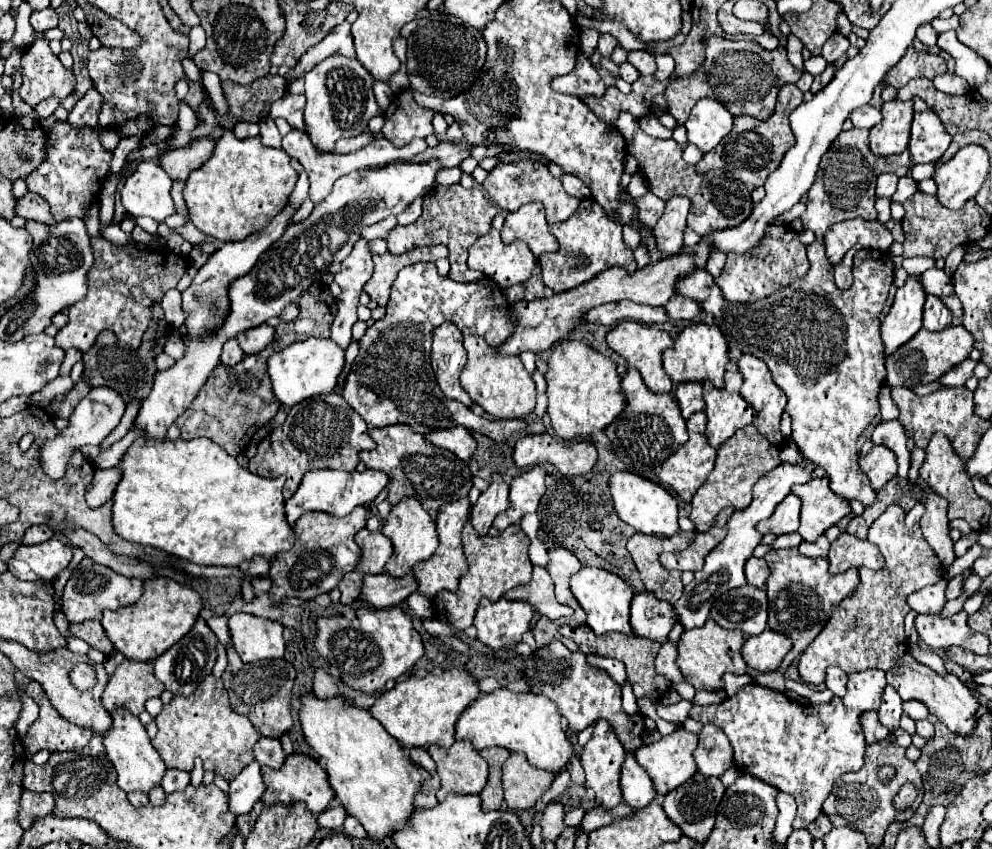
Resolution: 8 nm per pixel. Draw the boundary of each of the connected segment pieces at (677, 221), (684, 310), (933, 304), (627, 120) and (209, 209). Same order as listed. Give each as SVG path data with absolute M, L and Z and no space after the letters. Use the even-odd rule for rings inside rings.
M671 198L665 202L665 212L655 224L655 242L657 248L665 254L671 256L681 250L683 246L683 230L685 230L685 218L689 214L691 202L687 198Z
M675 294L663 308L671 320L693 320L701 312L701 306L697 302L679 294Z
M927 296L925 306L923 306L923 328L925 330L943 330L951 326L953 314L949 308L937 298L937 296Z
M621 112L621 114L619 114L619 120L615 122L615 126L619 128L619 132L623 134L623 138L625 138L627 142L633 138L635 130L639 128L637 118L635 118L635 116L631 116L631 114L627 114L627 112Z
M223 132L223 136L215 142L215 150L211 158L191 172L191 176L185 182L183 198L187 204L187 216L193 222L197 230L201 230L207 236L213 236L221 242L235 242L243 240L253 232L263 230L277 212L281 212L283 204L287 204L287 196L291 196L291 188L295 188L297 172L291 168L291 158L283 148L267 148L261 144L261 138L235 138L233 132Z

